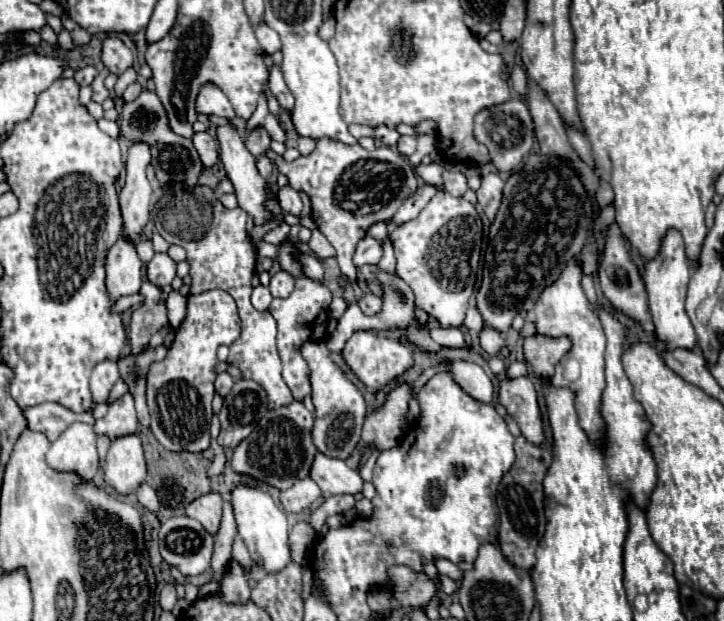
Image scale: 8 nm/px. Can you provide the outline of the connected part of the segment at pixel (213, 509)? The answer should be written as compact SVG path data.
M208 493L198 499L194 499L186 507L186 515L200 521L202 527L214 535L220 527L220 517L222 517L222 497L218 493Z

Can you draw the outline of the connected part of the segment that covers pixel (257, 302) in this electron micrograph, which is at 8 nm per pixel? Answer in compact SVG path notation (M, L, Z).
M258 285L254 287L252 291L252 305L258 309L258 311L266 311L272 303L272 295L270 295L270 289L264 287L264 285Z

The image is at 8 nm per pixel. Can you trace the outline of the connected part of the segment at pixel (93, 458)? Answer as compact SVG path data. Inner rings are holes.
M70 425L46 453L46 463L56 471L72 471L82 481L92 481L98 471L96 435L90 425Z

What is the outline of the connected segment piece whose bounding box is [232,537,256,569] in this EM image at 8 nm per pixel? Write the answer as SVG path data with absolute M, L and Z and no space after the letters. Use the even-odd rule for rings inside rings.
M240 537L234 539L232 557L234 557L238 563L244 563L244 567L248 567L248 569L252 569L252 567L256 565L256 563L252 561L252 557L250 557L250 553L248 553L248 549L246 549L246 545L244 545L244 541L242 541Z

